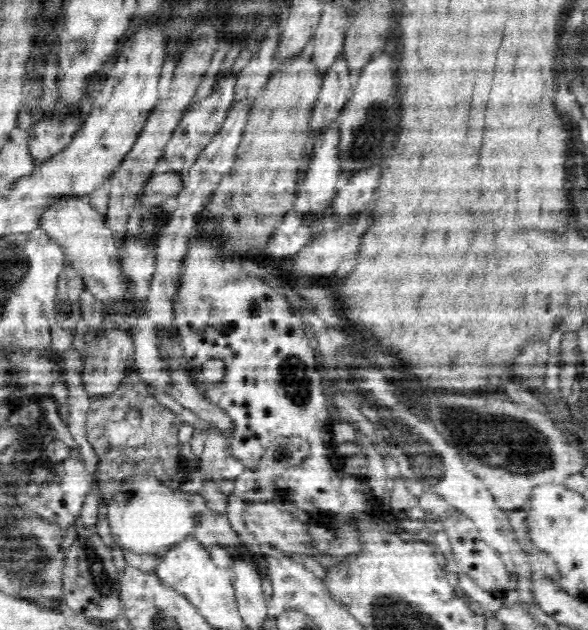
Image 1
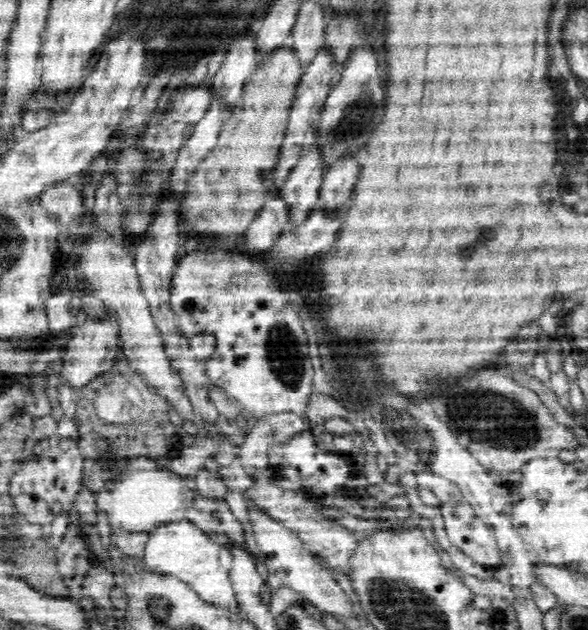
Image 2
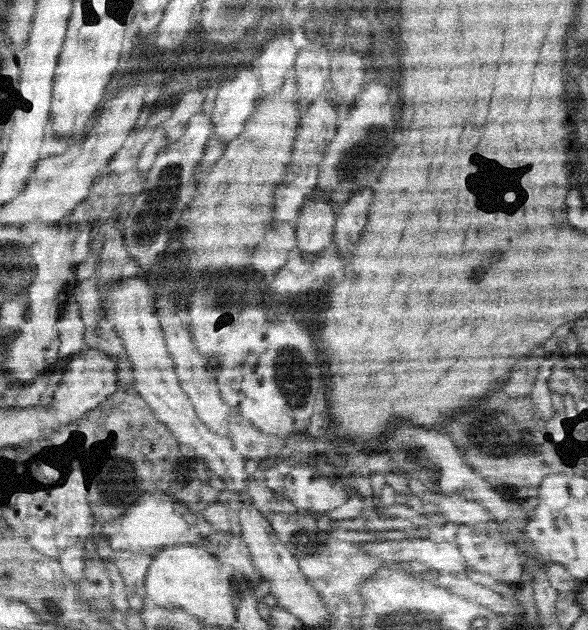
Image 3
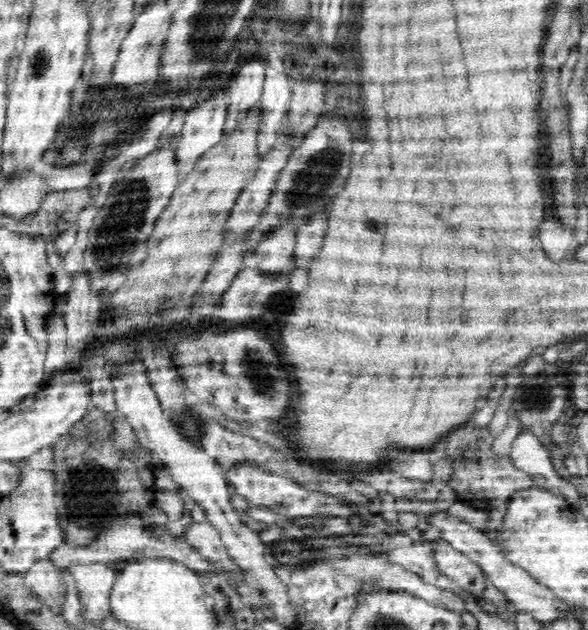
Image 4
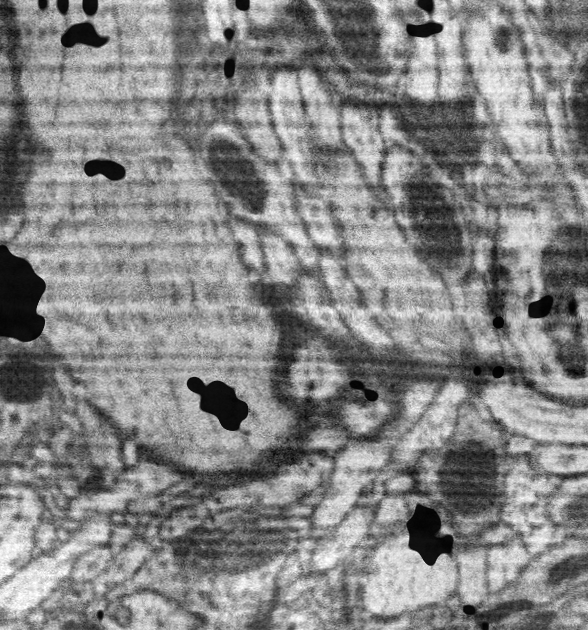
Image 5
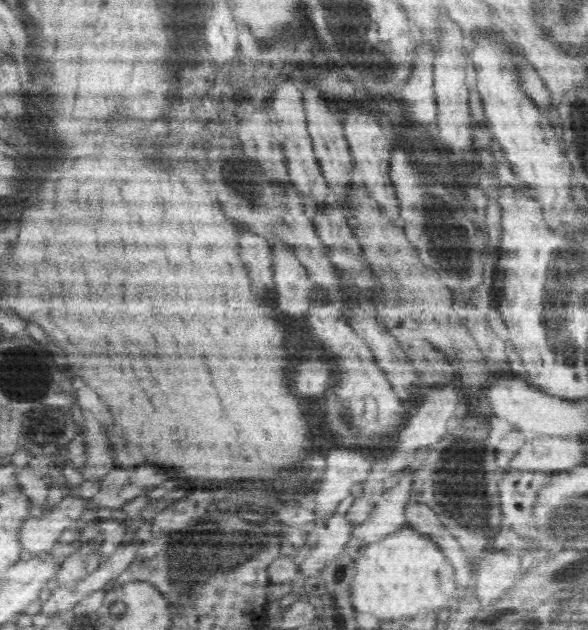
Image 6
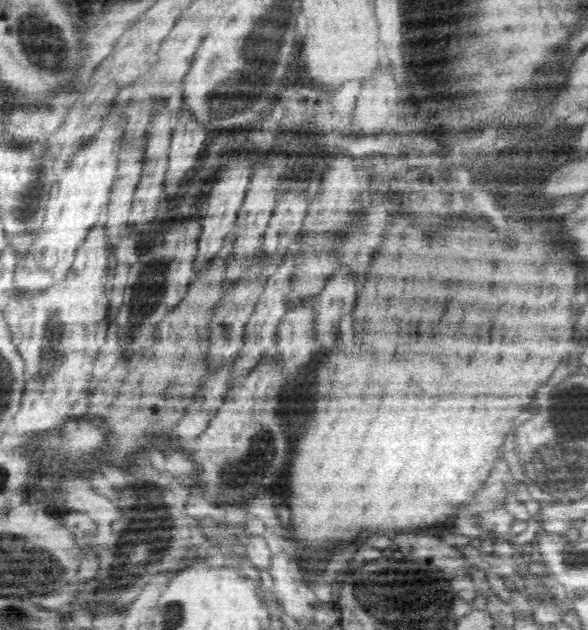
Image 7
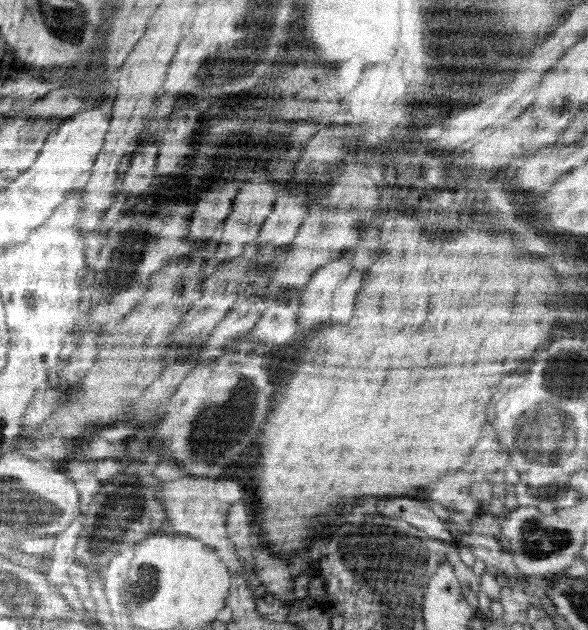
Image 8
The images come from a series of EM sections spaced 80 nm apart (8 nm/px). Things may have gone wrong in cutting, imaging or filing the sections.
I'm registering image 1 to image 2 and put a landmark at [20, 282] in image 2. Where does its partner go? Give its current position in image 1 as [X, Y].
[31, 302]

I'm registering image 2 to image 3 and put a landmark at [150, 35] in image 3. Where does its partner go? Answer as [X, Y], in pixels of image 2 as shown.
[140, 16]

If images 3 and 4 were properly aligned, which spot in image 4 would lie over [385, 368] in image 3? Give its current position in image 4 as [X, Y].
[370, 385]

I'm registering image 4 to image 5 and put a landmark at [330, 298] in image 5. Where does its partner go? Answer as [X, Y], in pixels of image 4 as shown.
[218, 300]

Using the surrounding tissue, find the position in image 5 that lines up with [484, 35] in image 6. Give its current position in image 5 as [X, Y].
[485, 34]

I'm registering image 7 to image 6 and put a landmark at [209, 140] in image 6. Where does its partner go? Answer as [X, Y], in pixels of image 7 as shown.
[390, 175]

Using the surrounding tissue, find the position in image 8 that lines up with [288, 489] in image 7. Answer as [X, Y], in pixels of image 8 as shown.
[264, 450]

